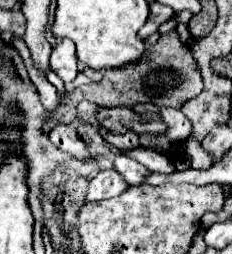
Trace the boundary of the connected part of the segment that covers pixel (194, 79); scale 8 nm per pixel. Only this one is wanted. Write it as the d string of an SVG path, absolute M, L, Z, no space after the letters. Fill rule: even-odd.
M169 31L159 39L157 45L153 45L151 51L145 51L145 57L137 65L125 65L125 69L107 69L103 73L101 83L87 83L61 95L57 109L47 113L45 125L41 129L43 133L47 133L59 123L73 123L73 111L77 103L83 99L93 99L93 103L99 103L103 107L117 107L117 105L131 107L137 103L155 103L157 107L181 109L181 105L197 97L201 89L203 89L201 69L193 59L191 49L185 43L181 43L177 31ZM87 93L91 93L93 97L89 97Z

